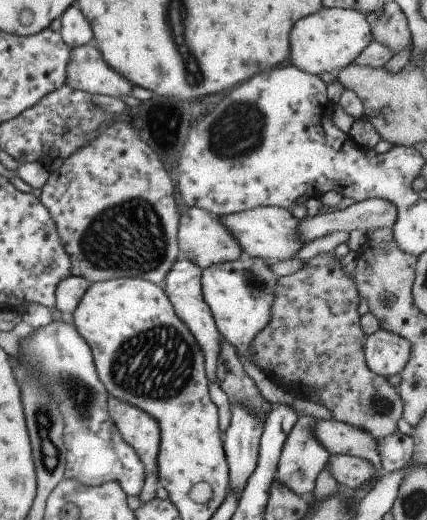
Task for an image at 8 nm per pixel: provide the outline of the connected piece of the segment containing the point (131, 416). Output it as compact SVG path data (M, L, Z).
M108 397L107 410L114 422L120 437L134 449L144 468L144 481L138 493L140 503L154 499L154 491L158 487L156 471L156 457L160 443L160 430L156 421L146 415L141 409L120 401L115 397Z

